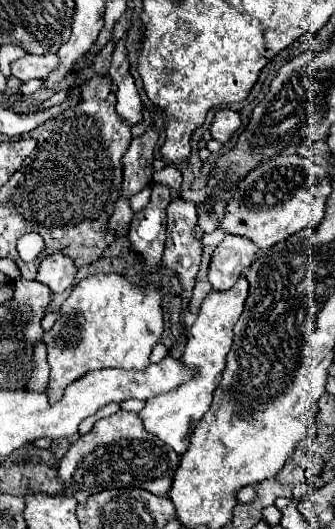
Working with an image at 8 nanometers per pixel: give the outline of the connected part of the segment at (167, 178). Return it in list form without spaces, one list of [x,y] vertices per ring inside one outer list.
[[[166,165],[164,169],[154,171],[154,173],[152,173],[152,179],[154,179],[156,183],[164,183],[164,185],[168,185],[174,193],[180,191],[182,175],[180,175],[180,171],[178,171],[174,165]]]

